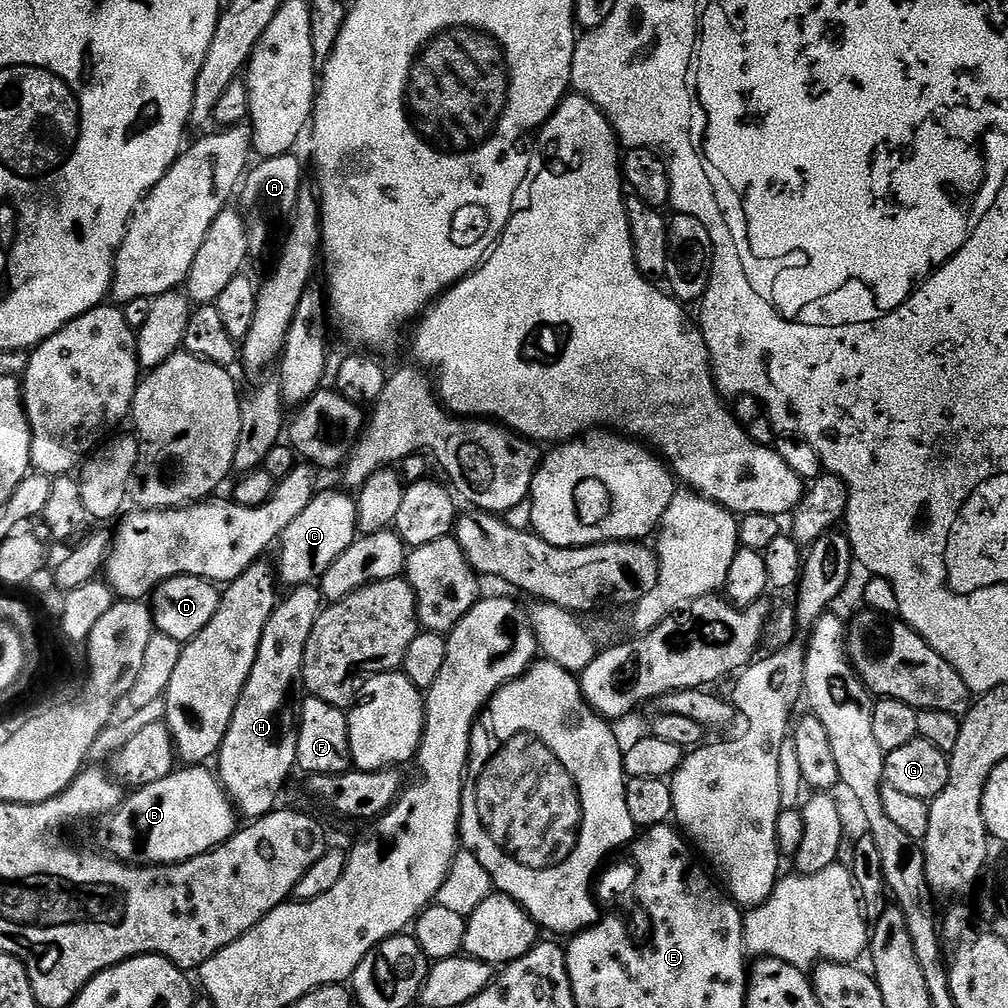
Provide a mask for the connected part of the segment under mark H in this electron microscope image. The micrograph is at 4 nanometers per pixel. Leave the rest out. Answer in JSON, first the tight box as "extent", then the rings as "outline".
{"extent":[218,584,326,818],"outline":[[[299,584],[289,592],[292,593],[285,600],[283,597],[277,603],[275,610],[270,614],[270,622],[266,622],[266,630],[262,630],[262,642],[258,646],[258,658],[254,658],[254,670],[250,670],[250,678],[234,710],[230,730],[226,730],[224,745],[218,753],[218,779],[224,785],[241,817],[259,818],[273,811],[277,807],[276,799],[280,796],[280,783],[296,768],[298,708],[295,703],[292,705],[292,691],[295,690],[296,684],[298,688],[301,683],[306,642],[310,638],[310,630],[314,630],[314,622],[318,622],[326,601],[316,584]]]}

